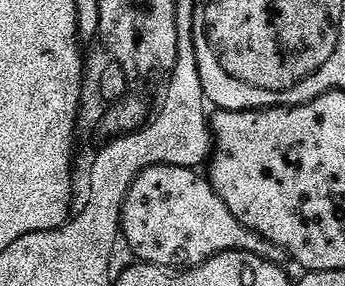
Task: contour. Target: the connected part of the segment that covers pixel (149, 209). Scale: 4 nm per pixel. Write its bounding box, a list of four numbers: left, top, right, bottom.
[121,167,287,269]

